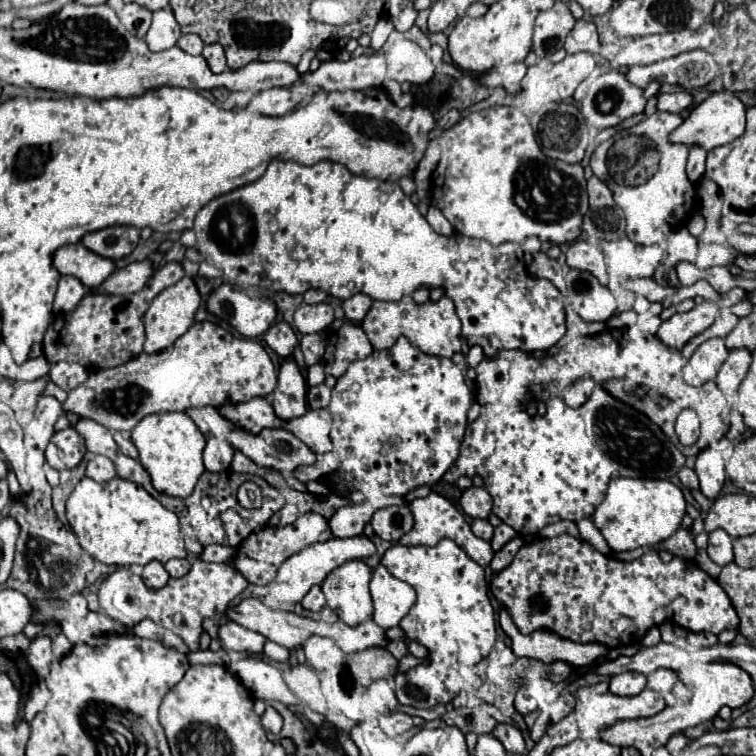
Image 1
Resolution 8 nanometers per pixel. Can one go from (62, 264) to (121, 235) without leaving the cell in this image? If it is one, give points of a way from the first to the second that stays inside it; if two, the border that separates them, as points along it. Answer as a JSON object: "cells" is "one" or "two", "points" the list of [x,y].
{"cells":"two","points":[[82,241],[82,244],[92,252],[115,261]]}

